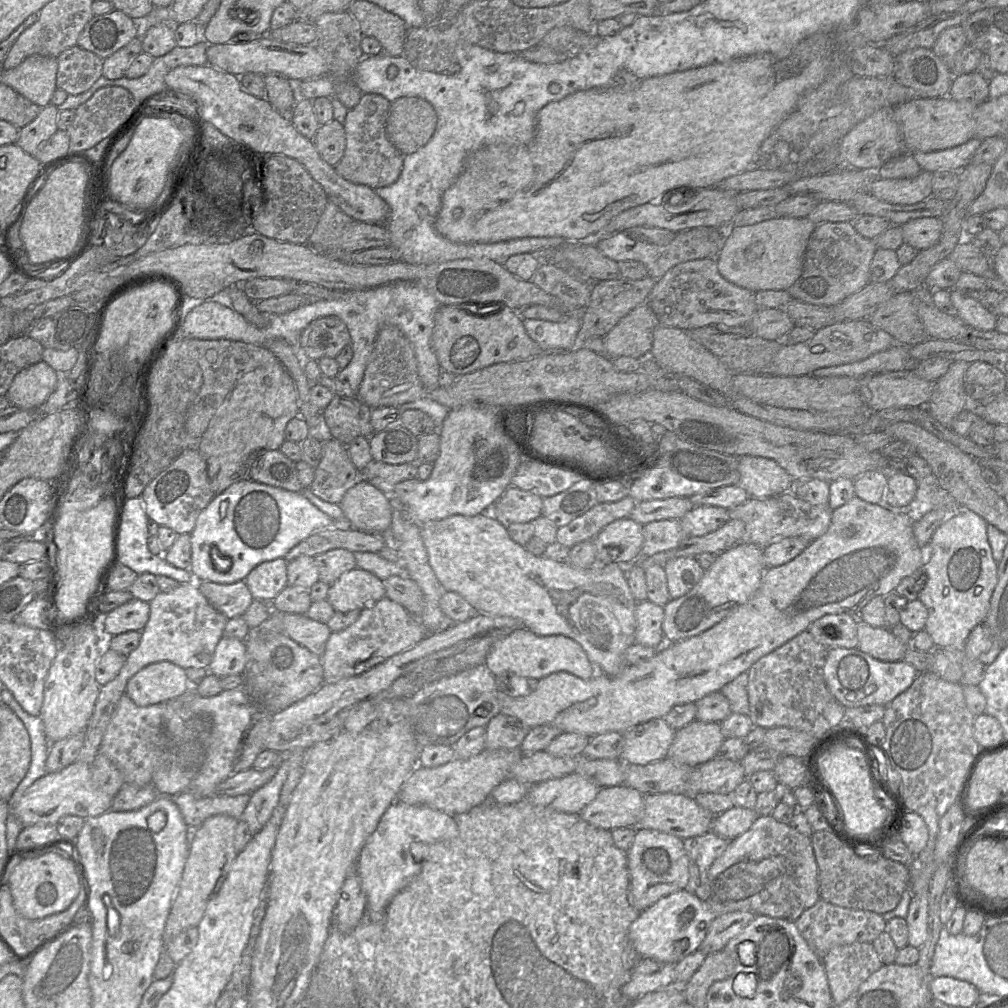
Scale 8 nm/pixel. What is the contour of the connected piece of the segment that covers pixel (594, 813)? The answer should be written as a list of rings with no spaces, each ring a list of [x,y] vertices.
[[[625,785],[603,787],[579,816],[590,825],[609,830],[636,827],[644,812],[644,795]]]

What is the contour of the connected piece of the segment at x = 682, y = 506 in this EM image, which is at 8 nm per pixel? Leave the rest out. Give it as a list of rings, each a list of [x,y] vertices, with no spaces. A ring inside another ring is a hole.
[[[670,497],[639,502],[628,516],[645,525],[652,521],[681,518],[695,507],[690,497]]]

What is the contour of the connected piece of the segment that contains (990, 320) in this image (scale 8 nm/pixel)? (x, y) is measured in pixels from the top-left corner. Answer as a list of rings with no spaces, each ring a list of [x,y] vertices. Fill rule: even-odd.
[[[951,289],[951,300],[957,309],[957,316],[969,327],[990,331],[996,328],[997,316],[988,311],[978,299]]]

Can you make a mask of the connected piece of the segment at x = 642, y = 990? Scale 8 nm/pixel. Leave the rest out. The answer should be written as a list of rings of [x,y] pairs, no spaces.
[[[641,958],[624,987],[625,996],[634,1001],[647,993],[679,986],[674,985],[675,964]]]

